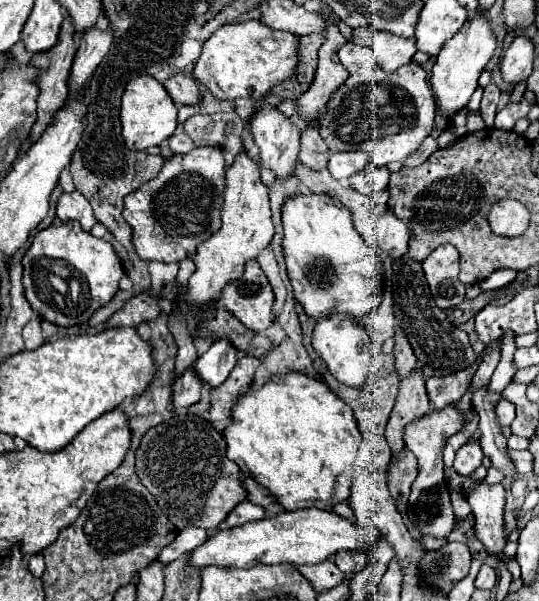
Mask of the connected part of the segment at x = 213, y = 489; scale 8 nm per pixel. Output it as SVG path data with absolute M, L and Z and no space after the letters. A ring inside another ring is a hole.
M175 414L151 428L137 448L135 472L177 530L187 526L217 528L245 500L245 488L241 488L243 472L227 458L223 436L211 422L195 414Z

